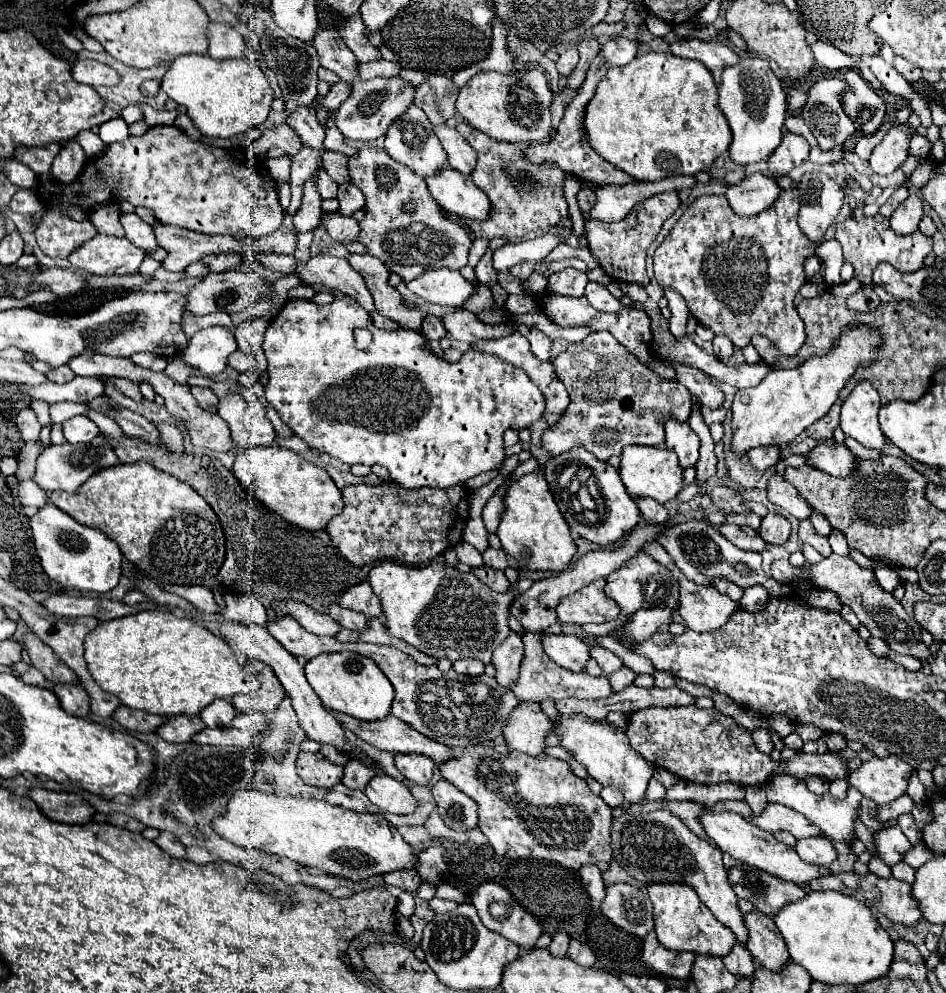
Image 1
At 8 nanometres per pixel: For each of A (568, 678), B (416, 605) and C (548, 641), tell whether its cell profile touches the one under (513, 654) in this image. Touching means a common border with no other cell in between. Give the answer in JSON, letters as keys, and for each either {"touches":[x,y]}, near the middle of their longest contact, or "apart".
{"A":{"touches":[521,663]},"B":{"touches":[499,646]},"C":"apart"}

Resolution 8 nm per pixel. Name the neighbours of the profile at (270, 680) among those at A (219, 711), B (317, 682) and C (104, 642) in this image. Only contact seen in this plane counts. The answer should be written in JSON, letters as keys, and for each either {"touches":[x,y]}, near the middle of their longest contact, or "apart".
{"A":{"touches":[233,705]},"B":"apart","C":{"touches":[256,682]}}

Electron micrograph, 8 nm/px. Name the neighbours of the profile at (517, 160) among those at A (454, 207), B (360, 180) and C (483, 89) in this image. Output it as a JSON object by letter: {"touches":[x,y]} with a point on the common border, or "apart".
{"A":{"touches":[487,197]},"B":{"touches":[468,230]},"C":{"touches":[492,137]}}

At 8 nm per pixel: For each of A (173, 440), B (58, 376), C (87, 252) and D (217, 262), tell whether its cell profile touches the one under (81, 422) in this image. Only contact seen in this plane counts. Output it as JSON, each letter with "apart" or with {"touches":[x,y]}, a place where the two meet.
{"A":"apart","B":"apart","C":"apart","D":"apart"}

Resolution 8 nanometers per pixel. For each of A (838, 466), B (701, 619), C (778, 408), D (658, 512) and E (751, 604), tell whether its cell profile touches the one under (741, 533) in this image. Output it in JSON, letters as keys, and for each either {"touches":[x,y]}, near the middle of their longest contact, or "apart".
{"A":"apart","B":"apart","C":"apart","D":"apart","E":"apart"}

